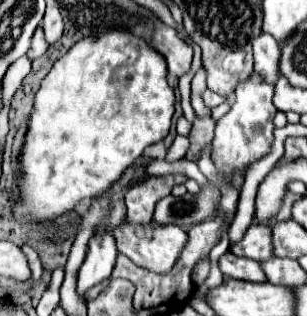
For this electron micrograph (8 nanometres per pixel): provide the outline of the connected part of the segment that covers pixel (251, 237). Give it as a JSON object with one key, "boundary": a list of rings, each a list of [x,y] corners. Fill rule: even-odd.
{"boundary":[[[253,223],[247,229],[245,237],[239,243],[231,245],[231,253],[255,259],[259,263],[273,259],[275,255],[273,255],[273,243],[271,243],[271,227],[261,225],[261,223]]]}

